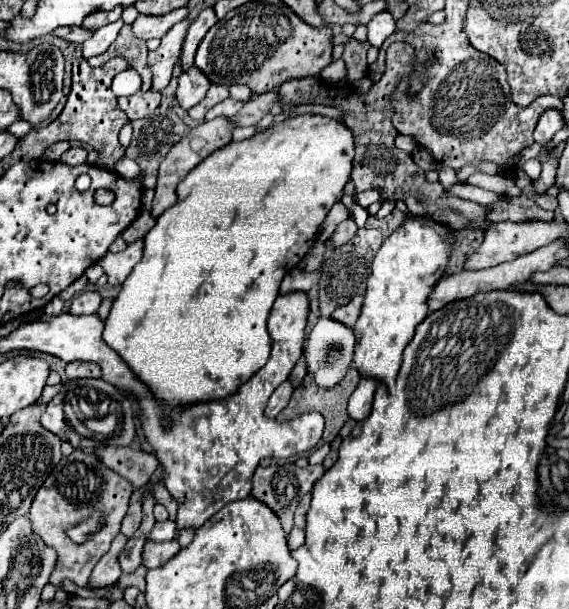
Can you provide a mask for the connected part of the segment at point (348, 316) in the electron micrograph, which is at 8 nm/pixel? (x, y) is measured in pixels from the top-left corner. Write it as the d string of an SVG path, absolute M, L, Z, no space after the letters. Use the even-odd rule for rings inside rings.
M357 295L354 297L346 307L340 307L340 309L336 309L334 313L332 313L332 317L340 323L342 321L342 325L346 325L346 327L352 327L354 323L356 323L356 319L358 319L358 315L360 315L361 307L363 304L363 296Z

